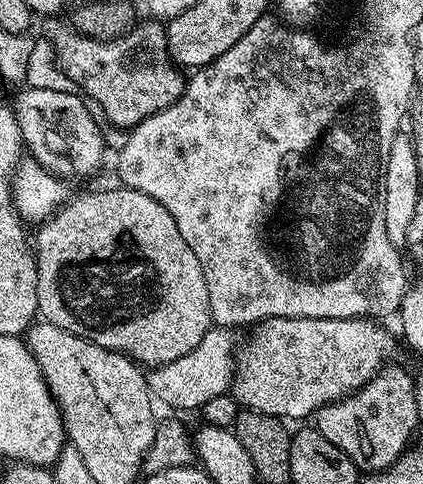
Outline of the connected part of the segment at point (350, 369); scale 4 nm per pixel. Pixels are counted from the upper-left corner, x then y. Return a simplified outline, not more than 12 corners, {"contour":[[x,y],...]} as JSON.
{"contour":[[264,319],[239,408],[309,420],[391,362],[381,322]]}

